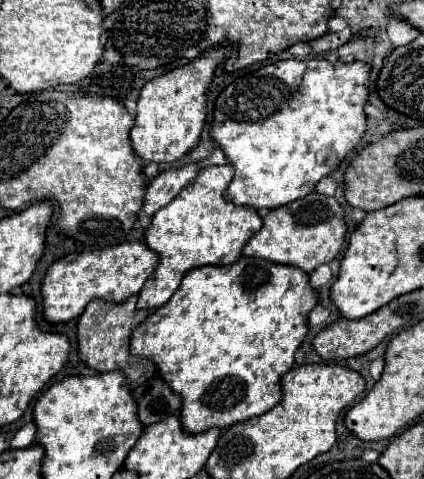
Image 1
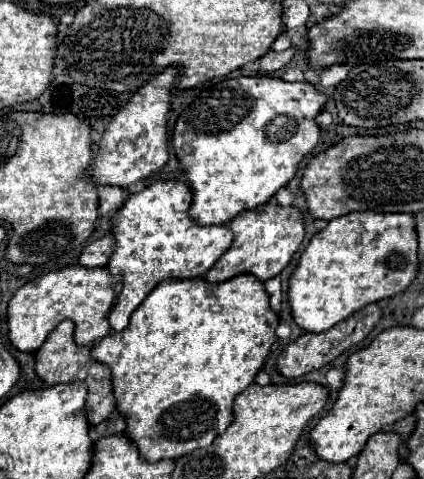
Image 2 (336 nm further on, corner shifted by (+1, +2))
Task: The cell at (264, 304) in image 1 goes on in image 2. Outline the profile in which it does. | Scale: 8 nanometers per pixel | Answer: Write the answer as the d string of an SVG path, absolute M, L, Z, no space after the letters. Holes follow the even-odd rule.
M239 275L239 277L233 277L225 283L205 283L205 279L177 279L177 281L165 281L165 283L159 283L147 297L145 301L133 311L131 315L131 321L127 325L125 331L121 333L113 333L113 335L107 335L103 337L93 349L91 349L91 357L103 365L107 365L111 369L111 383L113 383L113 395L115 395L115 409L119 411L119 415L125 417L125 435L137 445L139 453L141 453L141 459L149 461L149 463L157 463L161 459L179 459L183 455L187 455L189 451L195 451L199 447L209 447L213 443L213 439L217 435L221 435L227 425L233 421L233 399L245 391L257 371L261 369L265 357L269 355L269 349L271 345L277 341L277 335L275 335L275 329L279 325L279 319L277 315L271 311L271 305L269 305L269 295L263 287L263 283L251 275Z

